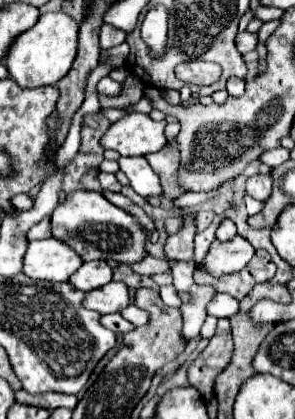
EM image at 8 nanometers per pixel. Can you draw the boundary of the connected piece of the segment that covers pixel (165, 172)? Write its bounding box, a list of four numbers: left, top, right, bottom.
[146,123,186,209]

